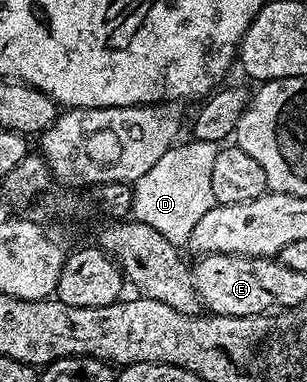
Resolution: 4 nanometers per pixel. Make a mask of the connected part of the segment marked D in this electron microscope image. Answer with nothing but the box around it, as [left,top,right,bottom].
[130,139,219,245]

